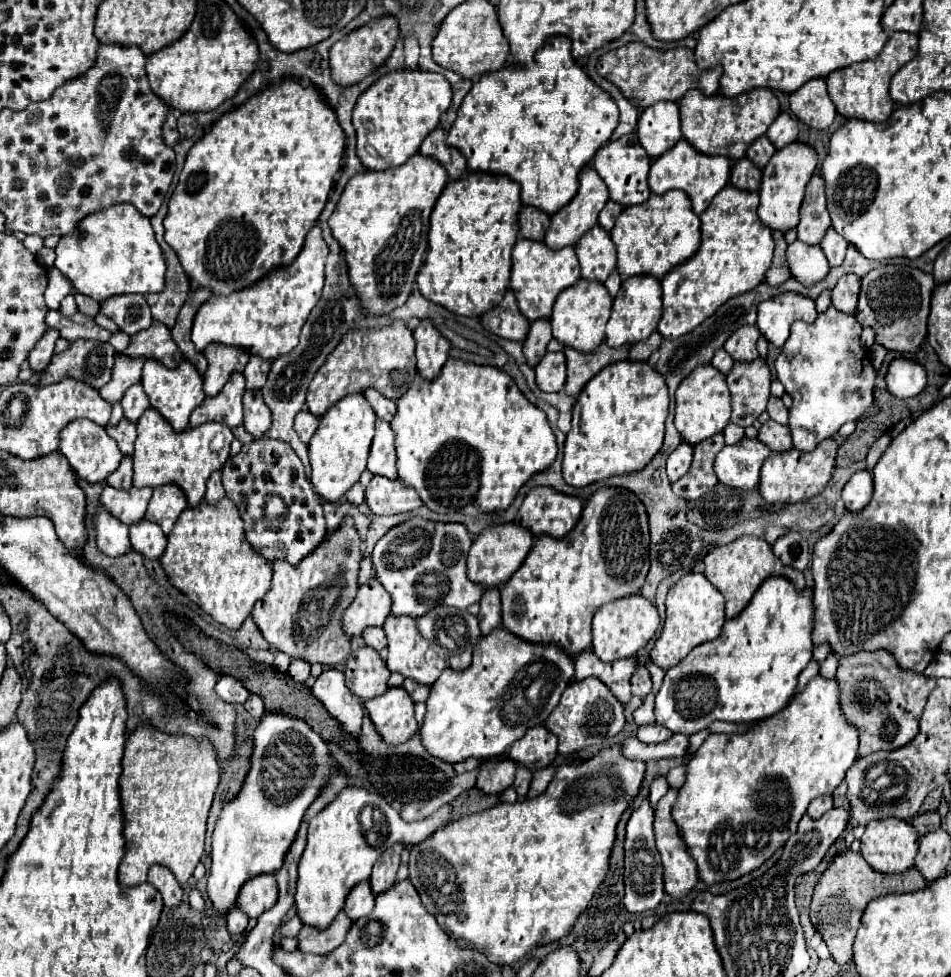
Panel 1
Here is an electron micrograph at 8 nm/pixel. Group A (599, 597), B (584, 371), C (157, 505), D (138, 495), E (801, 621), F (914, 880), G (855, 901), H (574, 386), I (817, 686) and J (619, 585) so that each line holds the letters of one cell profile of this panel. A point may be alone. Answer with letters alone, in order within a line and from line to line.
A J
B H
C
D
E
F G
I

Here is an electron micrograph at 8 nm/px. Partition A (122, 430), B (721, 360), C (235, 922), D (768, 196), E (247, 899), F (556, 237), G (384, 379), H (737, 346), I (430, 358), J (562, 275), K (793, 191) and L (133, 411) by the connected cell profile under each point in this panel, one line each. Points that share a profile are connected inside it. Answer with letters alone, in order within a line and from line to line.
A
B
C
D K
E
F
G
H
I
J
L

